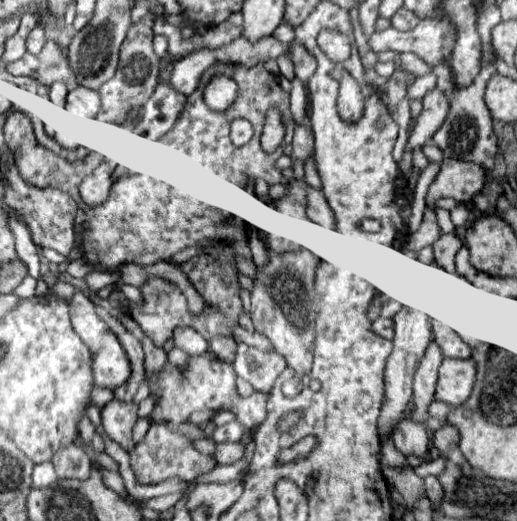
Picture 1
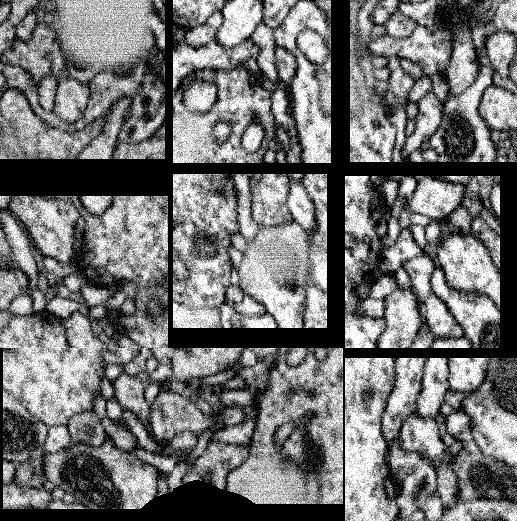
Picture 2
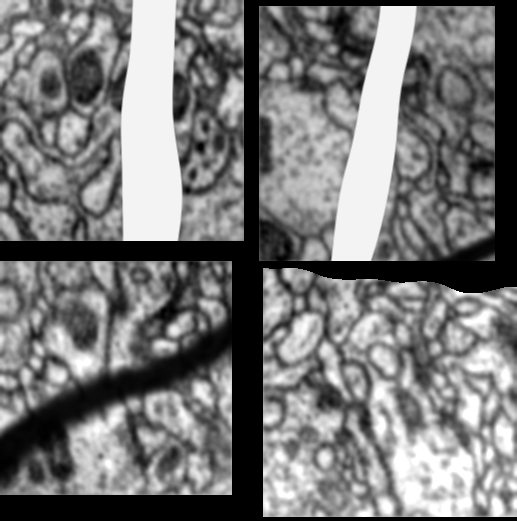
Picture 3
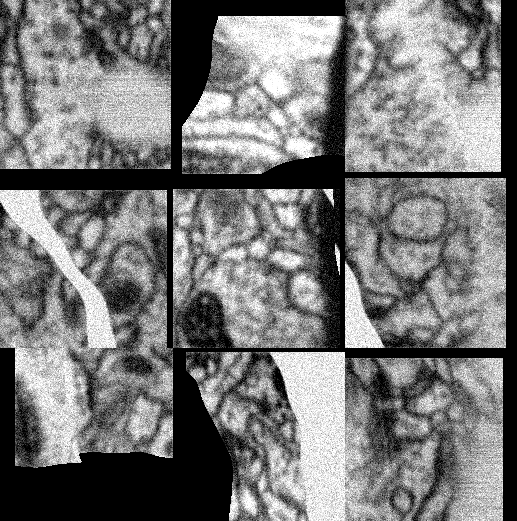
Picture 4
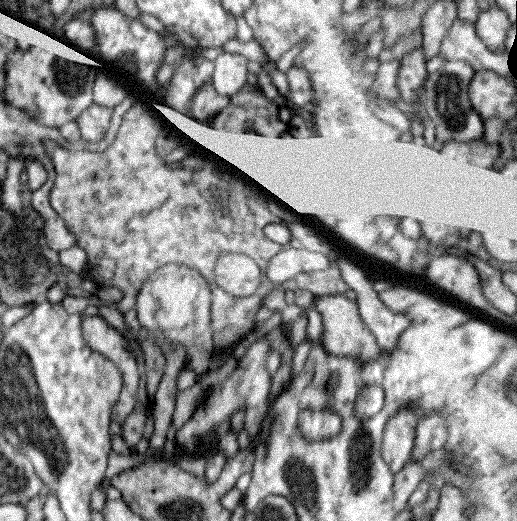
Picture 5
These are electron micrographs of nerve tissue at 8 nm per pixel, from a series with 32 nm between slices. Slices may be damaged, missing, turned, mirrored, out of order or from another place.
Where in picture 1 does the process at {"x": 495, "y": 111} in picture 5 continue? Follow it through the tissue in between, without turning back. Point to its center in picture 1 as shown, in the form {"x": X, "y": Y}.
{"x": 508, "y": 100}

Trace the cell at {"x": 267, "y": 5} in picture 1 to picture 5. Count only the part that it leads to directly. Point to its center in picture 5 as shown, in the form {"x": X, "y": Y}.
{"x": 231, "y": 70}

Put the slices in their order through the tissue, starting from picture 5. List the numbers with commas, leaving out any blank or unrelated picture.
5, 4, 3, 2, 1

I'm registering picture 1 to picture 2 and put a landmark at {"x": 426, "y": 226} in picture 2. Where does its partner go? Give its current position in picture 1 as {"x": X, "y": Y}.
{"x": 451, "y": 208}

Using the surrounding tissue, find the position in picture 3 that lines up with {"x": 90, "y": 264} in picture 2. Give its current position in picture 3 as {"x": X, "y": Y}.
{"x": 350, "y": 29}

